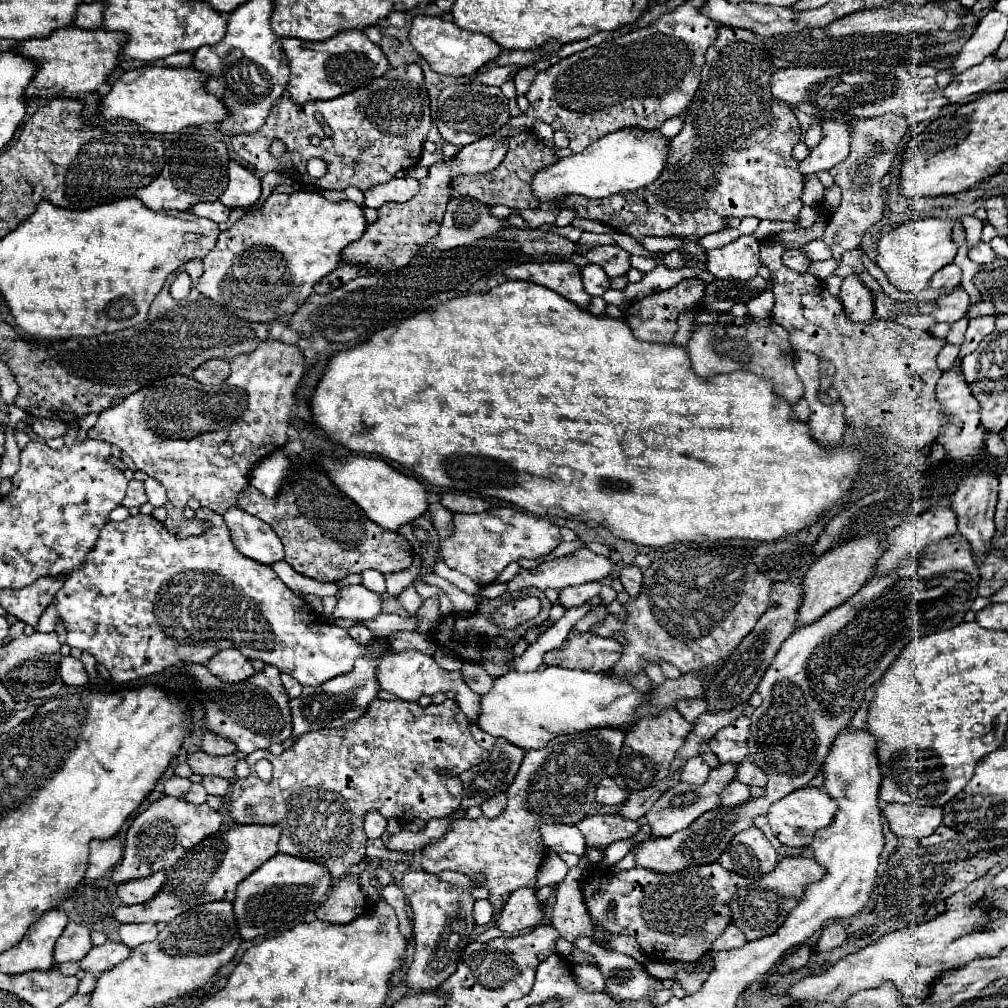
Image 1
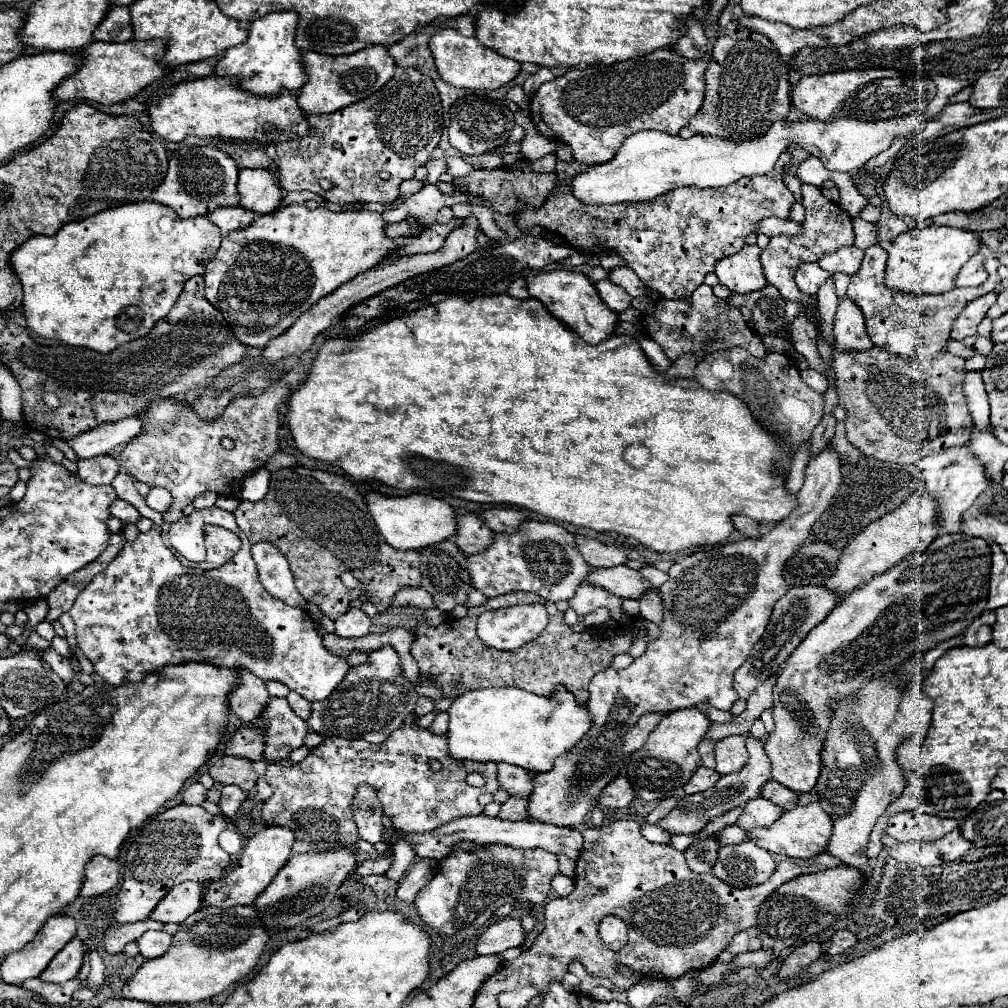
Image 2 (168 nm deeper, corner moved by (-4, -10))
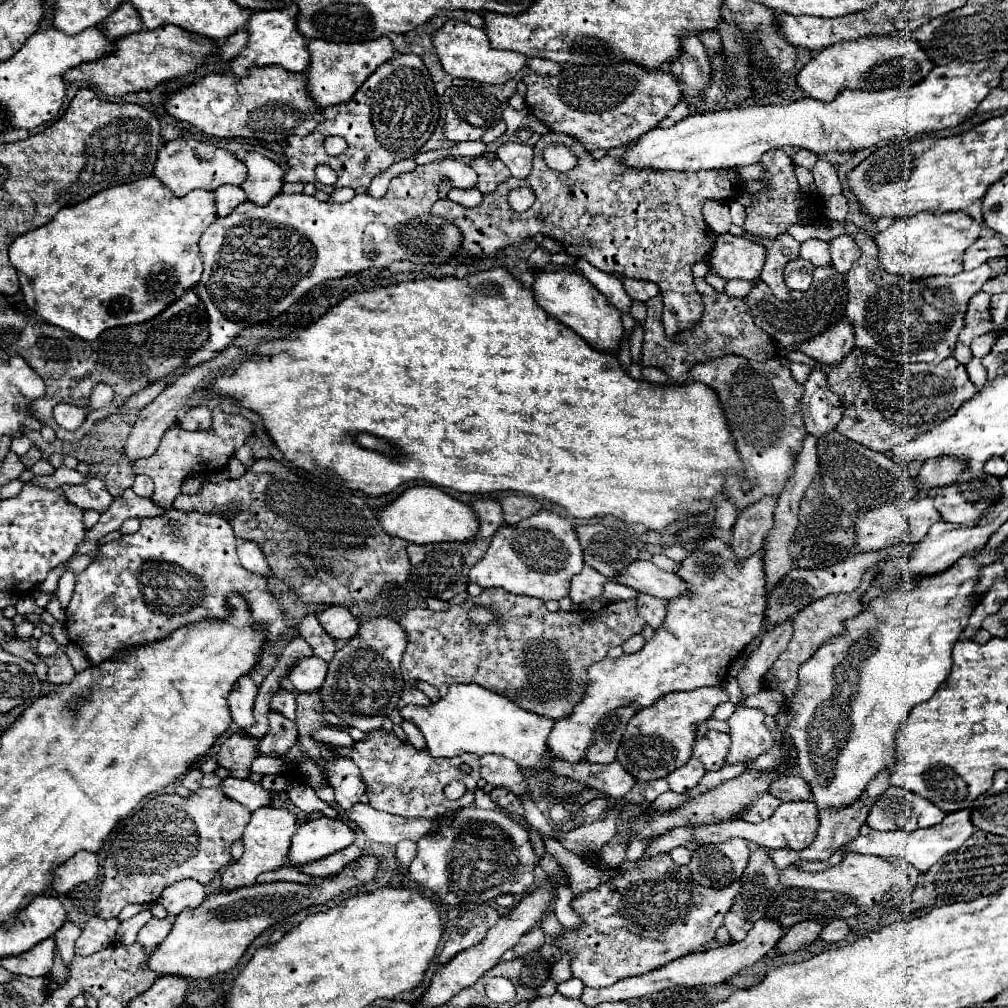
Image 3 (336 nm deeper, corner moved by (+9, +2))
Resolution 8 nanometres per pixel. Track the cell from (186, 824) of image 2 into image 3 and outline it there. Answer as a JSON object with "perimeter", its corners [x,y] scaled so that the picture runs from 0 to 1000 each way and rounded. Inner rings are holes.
{"perimeter":[[[205,782],[182,792],[178,788],[158,788],[142,796],[130,810],[118,815],[114,833],[102,857],[102,875],[96,893],[96,909],[114,911],[126,897],[154,895],[160,883],[174,873],[193,871],[199,877],[207,877],[213,867],[229,855],[229,837],[241,829],[241,821],[247,815],[247,804],[229,796],[217,782]]]}

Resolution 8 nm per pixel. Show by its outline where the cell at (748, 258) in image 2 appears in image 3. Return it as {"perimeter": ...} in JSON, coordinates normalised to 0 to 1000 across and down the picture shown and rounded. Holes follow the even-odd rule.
{"perimeter":[[[713,232],[709,246],[701,258],[703,270],[725,278],[749,278],[755,272],[759,260],[759,244],[739,238],[737,234]]]}

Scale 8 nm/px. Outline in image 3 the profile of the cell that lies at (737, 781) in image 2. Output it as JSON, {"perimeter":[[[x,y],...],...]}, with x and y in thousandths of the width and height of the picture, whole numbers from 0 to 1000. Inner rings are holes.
{"perimeter":[[[731,700],[727,710],[721,714],[725,722],[725,744],[719,752],[719,760],[731,756],[743,758],[757,746],[765,744],[765,740],[769,738],[769,730],[757,720],[757,710],[759,708],[755,704]]]}

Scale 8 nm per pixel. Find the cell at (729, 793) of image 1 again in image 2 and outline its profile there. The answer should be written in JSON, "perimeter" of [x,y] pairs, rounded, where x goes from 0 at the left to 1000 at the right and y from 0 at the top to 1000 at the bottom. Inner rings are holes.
{"perimeter":[[[754,790],[754,792],[748,792],[740,798],[738,808],[732,812],[732,819],[738,823],[752,821],[752,819],[764,821],[776,808],[778,808],[776,800],[770,800],[764,794]]]}

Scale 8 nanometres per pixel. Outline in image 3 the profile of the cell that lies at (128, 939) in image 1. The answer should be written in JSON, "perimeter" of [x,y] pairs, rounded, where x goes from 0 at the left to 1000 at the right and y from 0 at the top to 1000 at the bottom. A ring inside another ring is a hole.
{"perimeter":[[[150,911],[150,913],[138,923],[136,935],[138,935],[142,940],[150,942],[150,940],[154,940],[156,937],[160,937],[160,935],[166,931],[166,925],[168,925],[168,923],[170,923],[170,915]]]}

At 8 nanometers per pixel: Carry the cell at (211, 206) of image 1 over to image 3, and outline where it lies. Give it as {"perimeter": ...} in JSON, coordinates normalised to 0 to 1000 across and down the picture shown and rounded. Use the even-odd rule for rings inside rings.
{"perimeter":[[[219,185],[213,190],[213,206],[215,214],[225,214],[231,210],[233,204],[245,198],[245,192],[237,185]]]}

